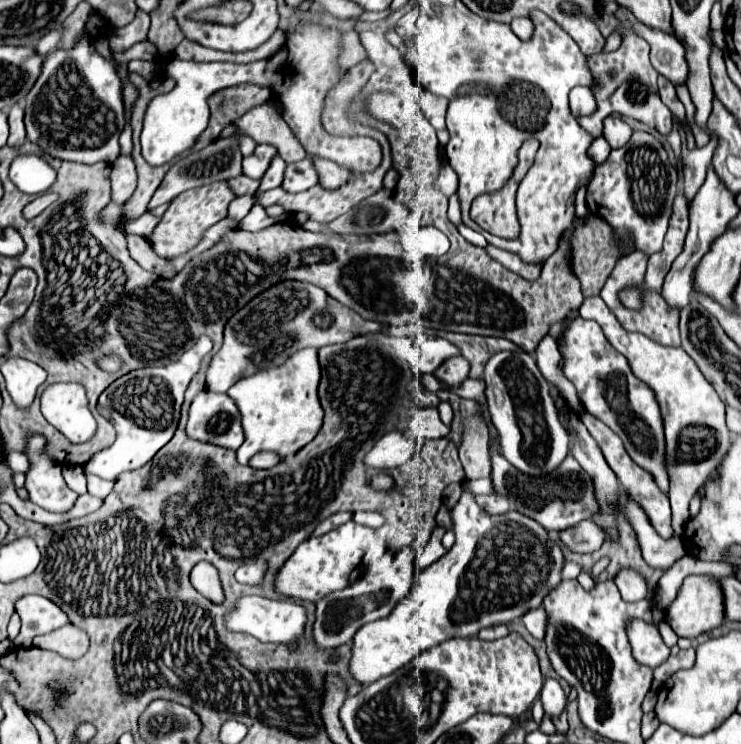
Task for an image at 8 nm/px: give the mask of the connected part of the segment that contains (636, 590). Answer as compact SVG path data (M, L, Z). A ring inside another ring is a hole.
M634 570L620 574L616 578L616 586L622 594L622 600L626 600L626 602L638 602L638 600L646 598L646 580Z

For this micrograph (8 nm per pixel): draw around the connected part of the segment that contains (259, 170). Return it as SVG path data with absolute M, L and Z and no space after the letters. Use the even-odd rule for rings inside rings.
M256 146L254 154L242 160L242 174L254 180L260 180L266 168L270 166L270 160L274 158L274 154L276 154L276 148L272 146Z

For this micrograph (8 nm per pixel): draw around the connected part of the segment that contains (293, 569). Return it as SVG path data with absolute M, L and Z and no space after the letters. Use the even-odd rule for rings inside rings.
M346 522L318 538L308 538L294 550L294 554L278 570L274 590L288 598L318 602L330 592L342 590L362 576L364 570L362 554L368 552L370 542L372 542L372 530L354 522Z

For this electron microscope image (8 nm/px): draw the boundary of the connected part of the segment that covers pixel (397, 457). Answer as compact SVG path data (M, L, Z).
M388 432L366 454L366 466L378 468L378 470L396 468L406 464L416 450L418 446L412 438L406 438L402 432Z

